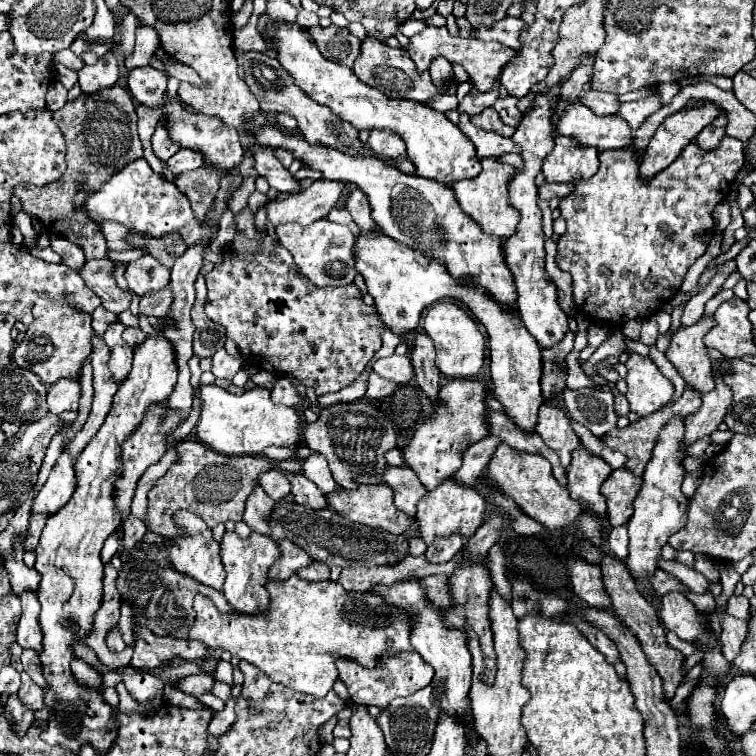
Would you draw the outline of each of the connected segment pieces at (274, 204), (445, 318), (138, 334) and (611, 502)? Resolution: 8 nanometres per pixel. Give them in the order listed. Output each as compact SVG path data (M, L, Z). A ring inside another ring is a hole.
M317 180L309 190L297 192L295 196L289 196L285 200L269 200L265 204L267 220L273 226L285 224L285 222L297 222L297 220L319 220L327 218L329 210L339 202L339 198L345 194L345 184L335 180Z
M435 302L427 308L421 326L435 344L437 366L445 376L471 378L479 372L485 358L485 336L479 332L477 322L463 308L453 302Z
M127 326L125 332L123 332L123 338L125 338L125 342L127 342L129 346L137 346L137 344L145 338L145 334L143 334L141 328L131 328L131 326Z
M627 468L613 470L611 476L605 480L601 494L607 498L607 520L611 526L627 524L631 518L631 504L641 488L643 480L629 472Z

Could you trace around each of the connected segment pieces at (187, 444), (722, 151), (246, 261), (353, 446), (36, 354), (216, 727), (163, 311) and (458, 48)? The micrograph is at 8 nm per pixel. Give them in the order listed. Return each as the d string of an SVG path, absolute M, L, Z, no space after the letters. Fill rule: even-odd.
M181 440L177 444L177 462L169 466L165 476L161 476L147 496L145 524L151 532L161 536L183 534L173 522L171 514L175 510L189 510L215 528L221 522L239 522L245 510L245 500L257 484L257 476L273 466L271 460L263 456L223 456L201 444L199 440Z
M723 136L721 144L719 144L719 148L715 148L715 152L701 152L699 144L691 142L687 148L683 148L681 156L671 166L667 166L665 170L655 174L655 178L651 178L651 180L643 180L639 176L641 154L633 146L631 148L619 148L615 152L599 152L599 162L601 164L599 164L597 174L587 178L587 180L573 182L575 190L569 196L565 196L561 200L561 204L559 204L561 216L567 222L567 232L565 232L565 236L561 236L557 240L557 264L559 264L561 270L567 270L573 276L573 300L575 300L579 312L583 312L587 316L595 316L595 318L599 318L599 320L603 320L603 322L607 322L611 326L621 326L631 318L647 318L647 316L659 312L663 308L663 304L669 302L679 292L689 266L695 264L695 260L701 258L707 252L707 246L709 246L709 242L711 242L711 238L715 234L713 210L715 210L715 206L719 202L723 202L729 196L731 186L735 182L735 174L745 162L745 154L743 154L743 142L739 138L733 138L733 136Z
M265 238L263 252L255 256L235 256L227 252L225 260L221 264L215 264L215 268L205 274L205 280L209 290L205 314L225 328L225 336L237 344L239 354L243 356L247 366L267 370L271 374L291 374L305 386L313 388L317 396L337 392L353 384L353 380L363 374L373 354L381 348L381 318L373 306L367 306L363 302L363 294L359 292L359 288L355 284L337 288L315 286L313 294L313 290L305 286L311 284L311 280L307 280L307 276L303 276L299 268L295 268L291 254L283 246L277 246L271 238ZM249 284L257 284L251 294ZM329 356L351 356L351 360L329 360Z
M365 400L339 402L321 410L313 424L303 430L305 444L327 458L333 478L343 488L355 488L357 484L379 484L381 472L387 468L385 452L397 446L397 430L393 422L387 420L381 410Z
M41 298L33 306L33 322L27 326L25 338L13 350L13 358L19 366L35 372L45 384L53 384L59 378L77 378L81 366L91 354L91 314L71 308L67 300Z
M233 696L227 704L225 704L225 708L221 710L221 712L217 712L217 716L215 716L215 720L211 720L211 724L209 724L209 730L215 734L215 736L219 736L219 734L223 734L235 720L237 720L237 716L235 716L235 700L239 700L237 696Z
M167 284L159 292L151 292L151 294L143 296L141 304L139 304L139 310L143 314L147 314L147 316L165 318L167 316L167 308L171 308L171 300L173 300L173 292L171 292L171 286Z
M427 26L423 32L419 32L419 34L415 34L411 38L409 56L417 64L419 72L429 70L431 62L437 56L447 58L451 64L461 64L465 68L465 72L469 74L469 84L473 88L477 88L479 92L487 92L493 86L493 82L497 80L497 76L503 70L503 66L511 60L511 56L515 56L515 50L507 48L507 46L503 46L499 42L483 42L483 40L477 40L477 38L451 36L447 26Z

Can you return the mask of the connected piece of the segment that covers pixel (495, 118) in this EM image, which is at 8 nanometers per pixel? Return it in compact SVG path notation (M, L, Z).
M485 108L481 114L471 116L471 124L475 124L481 130L491 130L491 132L497 132L497 134L507 136L507 138L513 136L513 132L515 132L513 126L507 126L499 120L499 114L495 112L495 108Z

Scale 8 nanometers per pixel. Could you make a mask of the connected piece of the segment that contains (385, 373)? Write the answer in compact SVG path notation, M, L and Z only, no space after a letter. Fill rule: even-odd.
M393 354L393 356L381 358L375 364L375 370L379 372L379 376L383 376L387 380L393 380L397 384L407 384L413 378L413 366L411 366L409 356Z

